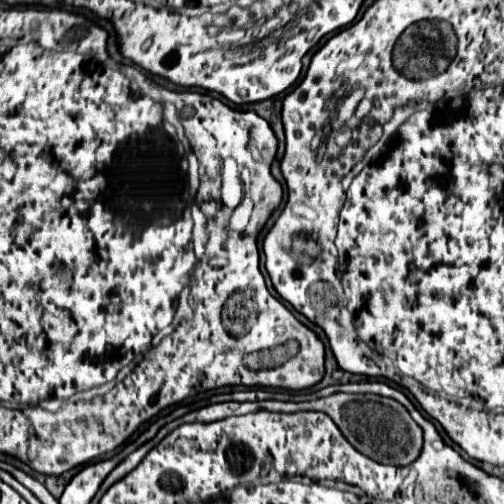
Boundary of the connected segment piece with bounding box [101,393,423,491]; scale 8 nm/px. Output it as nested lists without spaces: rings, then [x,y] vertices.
[[[333,393],[329,397],[323,399],[315,399],[315,401],[301,401],[301,403],[283,403],[283,401],[255,401],[255,403],[215,403],[215,405],[207,405],[203,409],[191,411],[187,415],[183,415],[181,419],[175,419],[171,423],[167,423],[165,427],[159,429],[159,433],[147,441],[145,445],[141,445],[135,453],[131,453],[123,463],[117,465],[117,469],[113,469],[107,479],[101,485],[101,491],[107,491],[115,481],[123,479],[127,471],[131,471],[145,455],[151,447],[155,447],[167,433],[171,433],[175,427],[183,425],[183,423],[193,423],[193,421],[201,421],[201,423],[209,423],[209,421],[219,421],[223,417],[231,417],[231,415],[243,415],[243,413],[251,413],[251,411],[259,411],[259,409],[267,409],[267,411],[285,411],[285,413],[295,413],[295,411],[323,411],[327,413],[335,425],[341,429],[341,433],[345,435],[345,439],[363,455],[379,461],[379,463],[387,463],[387,465],[409,465],[411,461],[415,461],[415,457],[419,457],[421,453],[421,443],[423,443],[423,433],[419,429],[419,425],[411,419],[409,411],[397,403],[395,399],[389,397],[381,397],[381,395],[371,395],[371,393]]]

